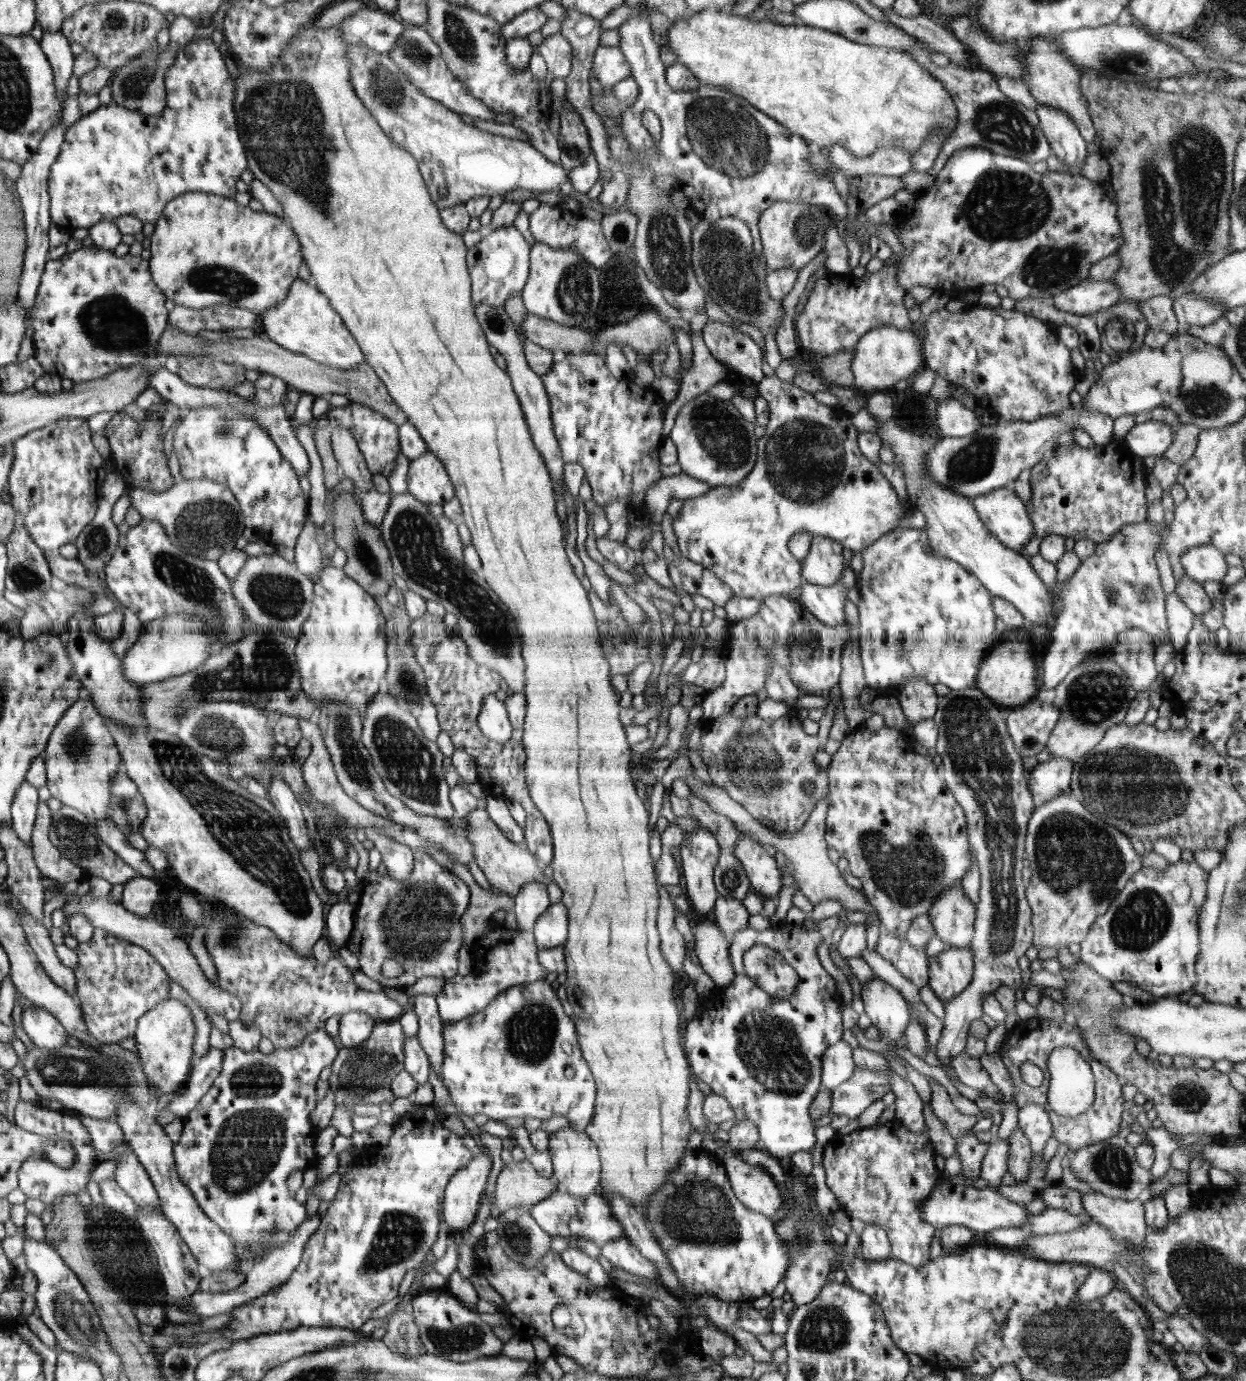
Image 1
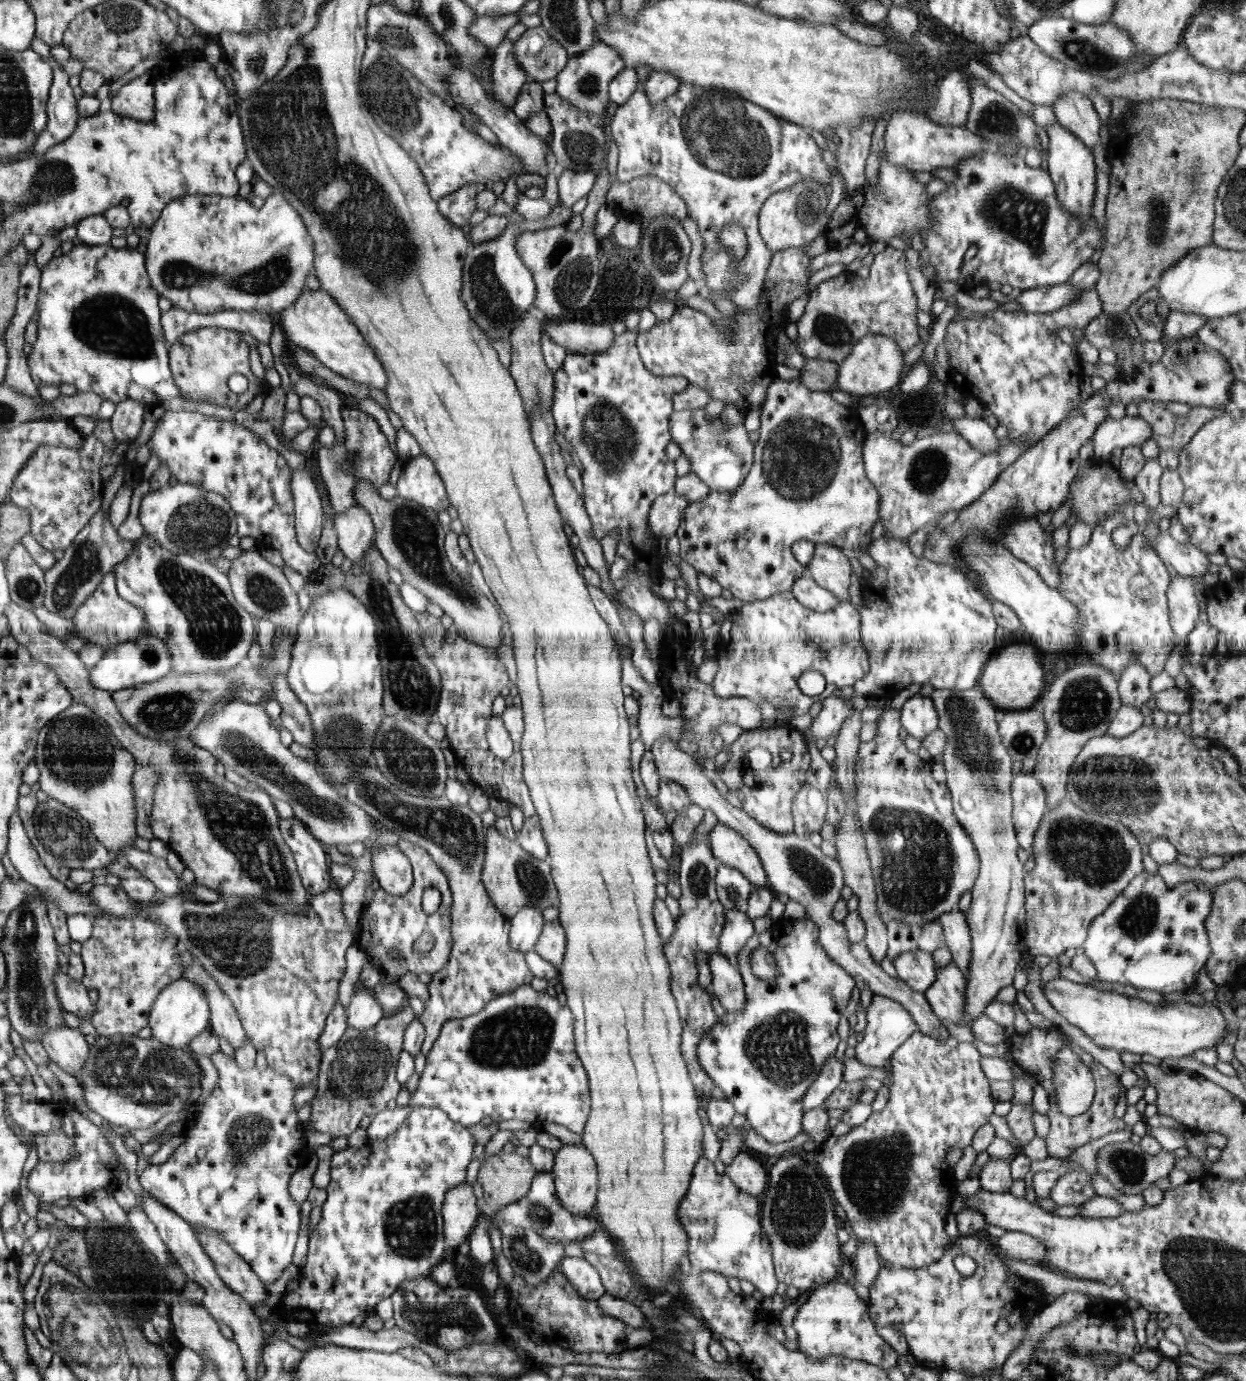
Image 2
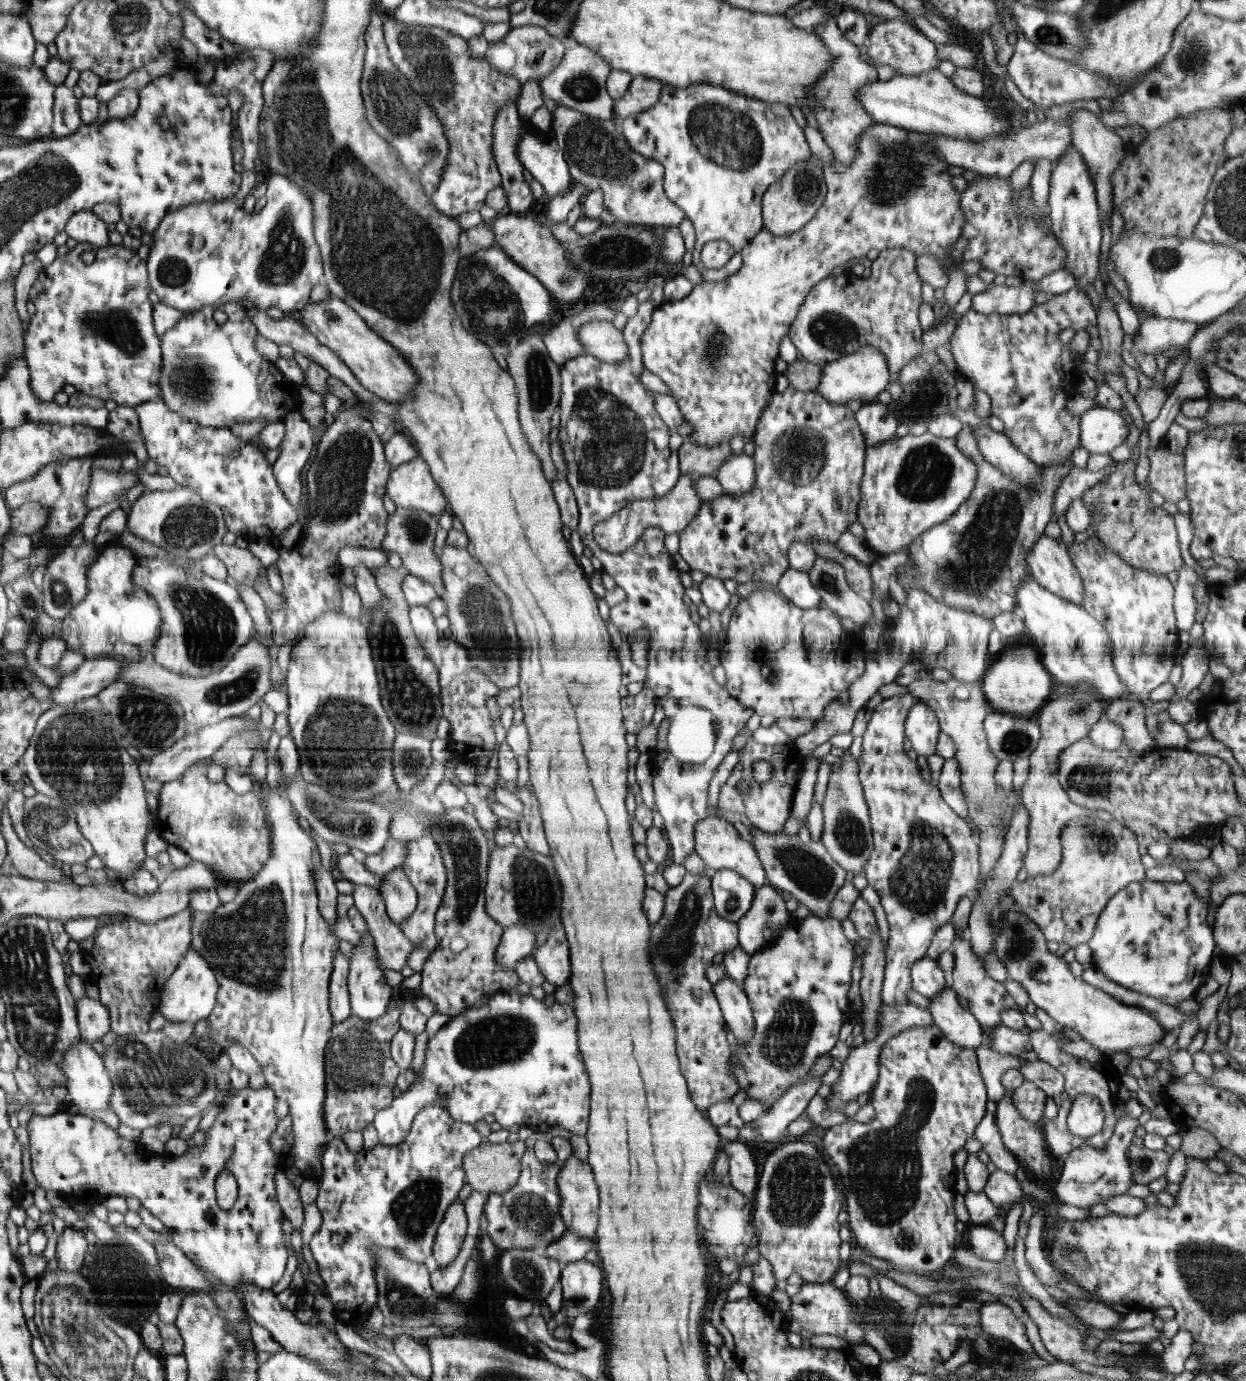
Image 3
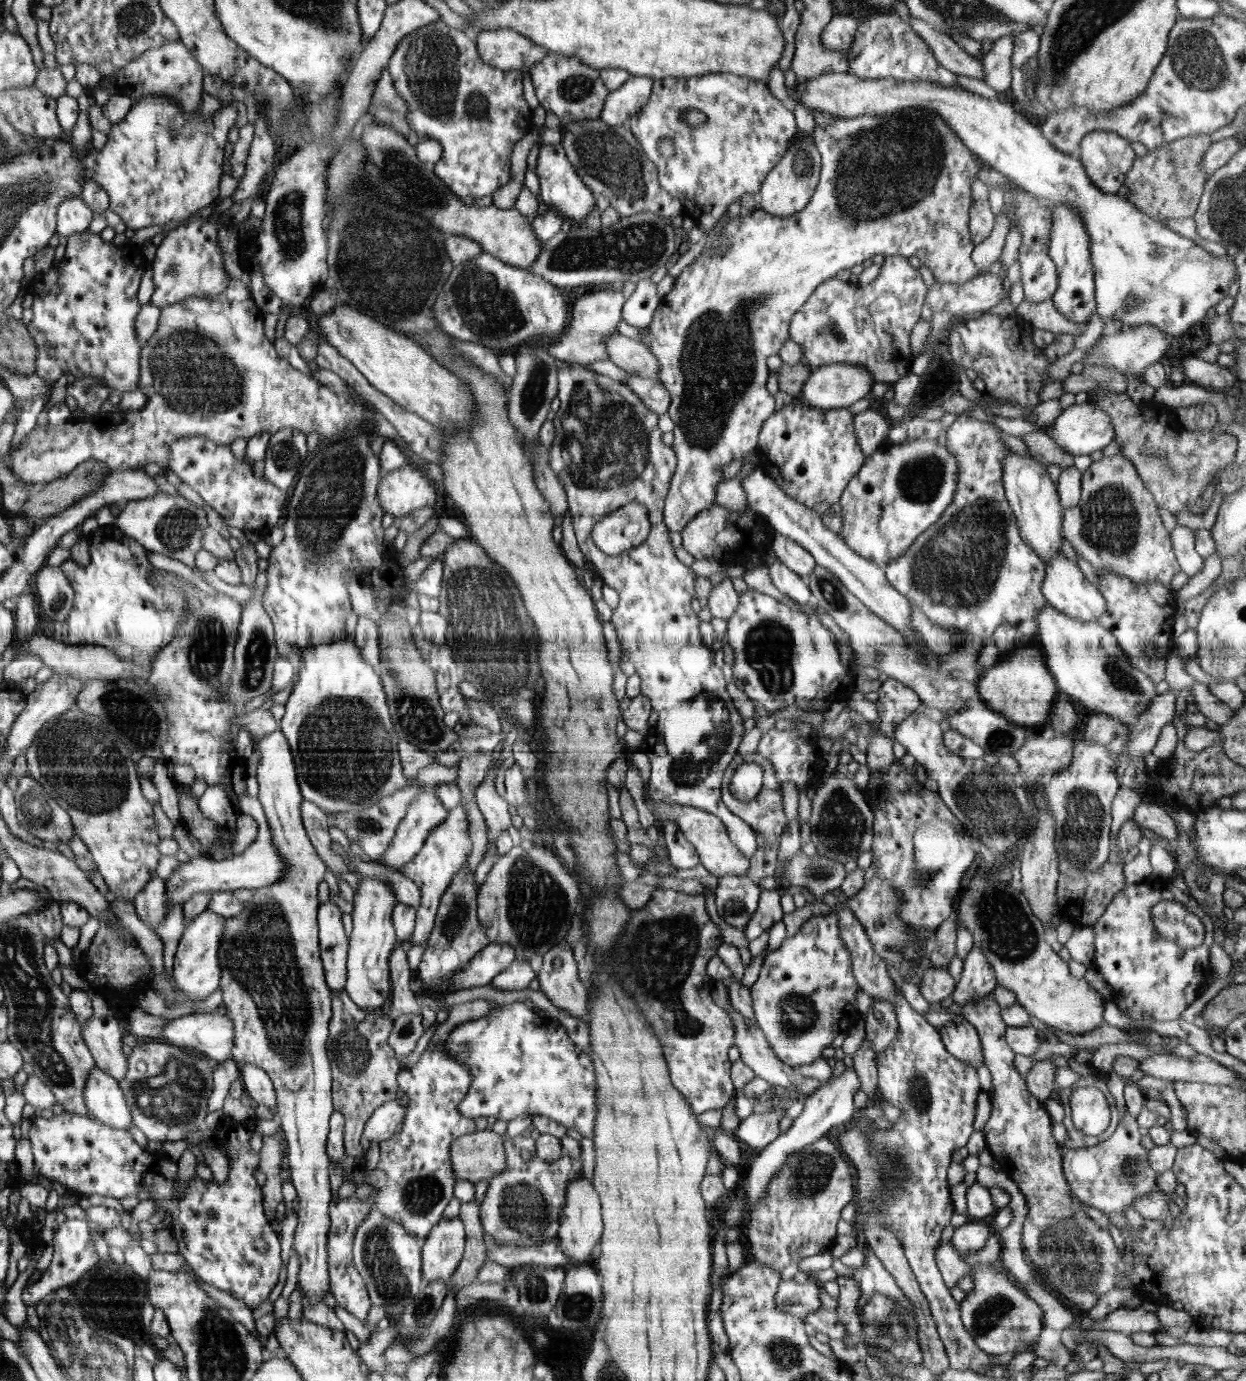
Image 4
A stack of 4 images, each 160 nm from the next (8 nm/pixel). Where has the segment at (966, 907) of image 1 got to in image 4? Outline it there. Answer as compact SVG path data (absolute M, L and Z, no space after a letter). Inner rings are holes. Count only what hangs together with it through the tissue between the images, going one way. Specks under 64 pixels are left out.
M992 993L977 1002L967 1002L961 1010L962 1016L977 1030L984 1055L983 1064L989 1068L992 1076L992 1086L987 1090L990 1095L991 1115L983 1126L987 1149L1002 1173L1013 1180L1024 1195L1028 1210L1022 1225L1021 1246L1026 1260L1034 1267L1035 1274L1041 1284L1056 1298L1062 1300L1069 1309L1079 1313L1087 1313L1093 1309L1098 1299L1106 1292L1114 1289L1116 1275L1121 1271L1119 1249L1112 1236L1094 1223L1084 1213L1083 1202L1075 1199L1063 1171L1062 1146L1056 1143L1052 1135L1052 1124L1046 1106L1028 1090L1025 1075L1018 1072L1014 1066L1015 1052L1010 1050L1005 1042L1005 1022L1001 1017L1001 1008Z

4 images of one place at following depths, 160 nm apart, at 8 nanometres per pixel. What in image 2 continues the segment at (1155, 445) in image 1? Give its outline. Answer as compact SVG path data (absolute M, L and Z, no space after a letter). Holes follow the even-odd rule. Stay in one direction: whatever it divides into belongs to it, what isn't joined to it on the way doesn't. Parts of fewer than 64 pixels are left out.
M1124 416L1120 420L1106 418L1092 436L1094 454L1099 458L1109 458L1114 448L1139 446L1152 437L1152 428L1141 417Z

